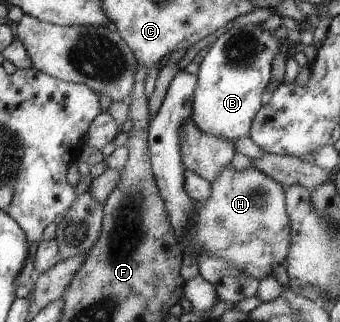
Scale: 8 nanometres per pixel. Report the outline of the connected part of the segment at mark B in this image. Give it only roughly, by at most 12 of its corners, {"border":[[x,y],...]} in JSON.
{"border":[[233,27],[200,55],[191,119],[250,136],[278,53]]}

